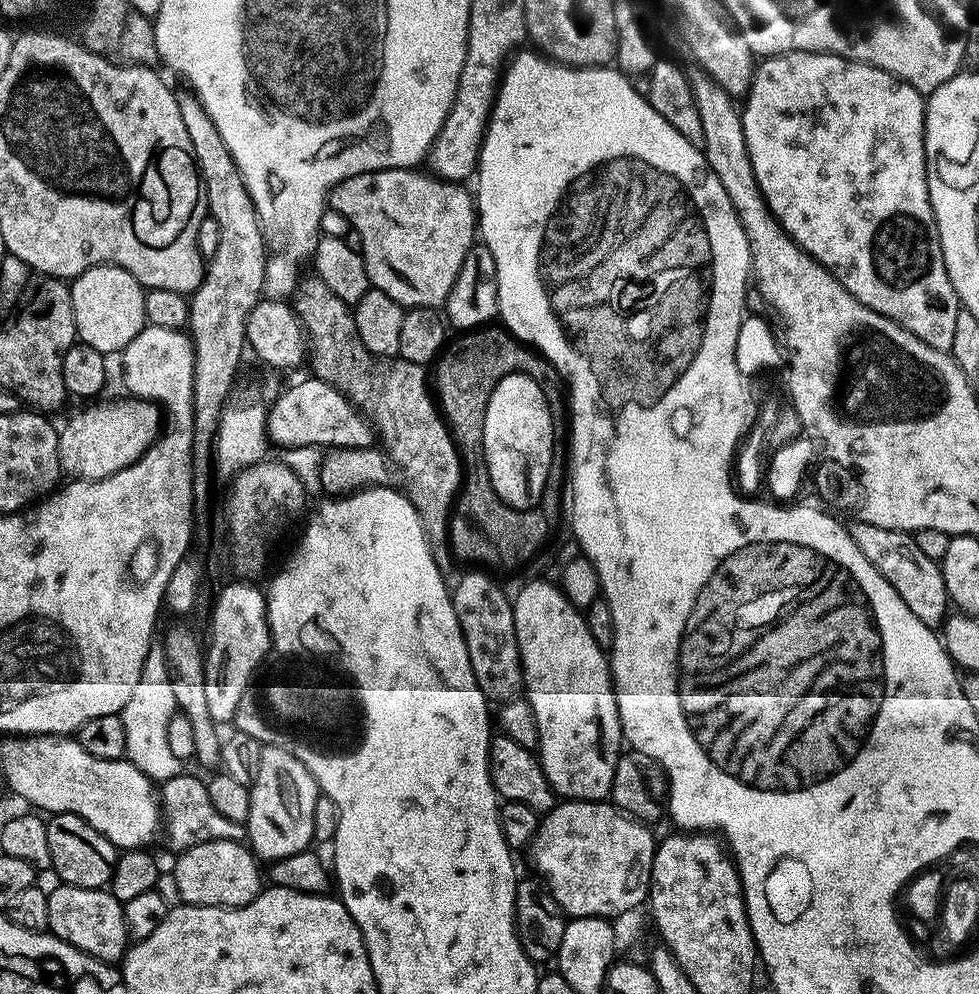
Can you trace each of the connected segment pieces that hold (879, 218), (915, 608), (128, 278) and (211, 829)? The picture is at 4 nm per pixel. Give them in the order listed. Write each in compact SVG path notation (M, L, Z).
M783 52L781 56L761 59L755 65L752 85L742 100L740 117L754 178L758 182L762 198L772 211L772 216L783 226L786 235L803 252L809 252L847 292L858 298L858 302L898 322L906 330L910 330L910 334L922 338L922 342L948 352L954 342L954 321L957 320L962 305L948 277L934 210L930 206L924 153L925 103L925 97L914 86L881 68L859 64L858 61L848 60L845 56L833 56L831 52Z
M857 520L847 525L846 531L848 538L854 542L854 546L862 550L864 563L868 564L873 572L877 572L881 580L895 590L898 598L902 598L902 602L910 610L912 619L929 630L939 629L950 612L944 570L937 561L926 558L926 554L918 550L915 535L911 532L886 530L882 526Z
M99 264L75 277L70 287L79 343L94 346L94 350L105 354L120 354L145 328L145 289L126 270L113 264Z
M181 774L163 781L159 785L158 795L162 809L162 828L168 831L168 844L173 848L173 853L179 854L190 846L198 846L202 842L211 840L238 840L243 841L246 836L245 825L230 822L210 802L208 785L196 776Z

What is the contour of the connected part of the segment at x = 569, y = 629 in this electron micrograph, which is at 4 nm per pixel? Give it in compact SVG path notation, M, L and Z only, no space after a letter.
M539 578L521 583L516 596L512 600L512 613L514 614L514 630L518 638L518 650L520 651L520 669L524 672L524 687L528 704L534 710L534 722L538 722L538 759L540 769L548 780L553 793L564 800L598 800L603 801L611 793L614 782L614 766L620 761L622 755L622 733L620 730L620 715L618 714L618 702L616 701L616 689L612 687L612 669L609 657L605 649L594 642L590 634L590 626L586 626L584 612L575 608L566 598L566 594L555 583L552 584L548 578Z

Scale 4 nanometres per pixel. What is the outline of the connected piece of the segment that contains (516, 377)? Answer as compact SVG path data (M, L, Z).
M521 372L503 376L490 394L484 419L484 464L502 502L512 508L539 505L550 474L557 435L548 399L536 377Z

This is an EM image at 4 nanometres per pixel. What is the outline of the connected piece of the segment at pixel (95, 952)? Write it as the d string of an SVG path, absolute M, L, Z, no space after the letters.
M63 882L57 885L56 889L48 892L50 906L48 932L74 945L78 950L98 958L104 964L119 965L130 947L124 905L121 900L114 898L111 891L104 888L83 888Z

